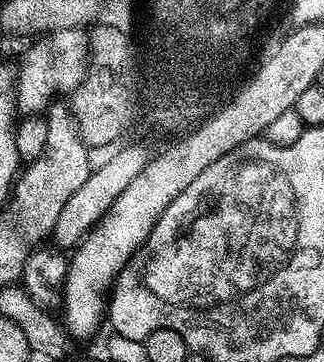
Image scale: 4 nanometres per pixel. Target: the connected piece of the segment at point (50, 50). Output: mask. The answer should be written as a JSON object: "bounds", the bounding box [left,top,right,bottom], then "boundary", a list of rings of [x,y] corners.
{"bounds":[18,29,92,114],"boundary":[[[85,29],[55,30],[49,38],[47,46],[32,47],[18,66],[18,109],[26,114],[45,111],[57,90],[73,92],[88,77],[92,61],[89,33]]]}

